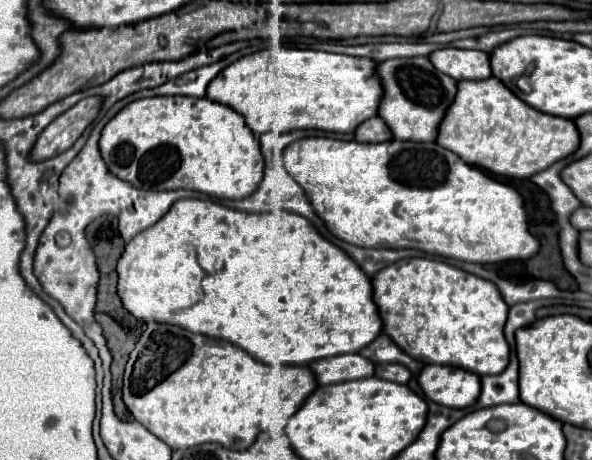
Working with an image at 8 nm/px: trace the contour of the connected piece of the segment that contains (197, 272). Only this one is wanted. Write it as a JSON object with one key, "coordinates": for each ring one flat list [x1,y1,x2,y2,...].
{"coordinates":[[180,199,176,201,170,211,154,223,150,229,144,229,134,237,130,243,126,243,124,253,118,259,116,265,118,271,118,297,124,305,124,309,134,315,140,321,158,321,158,323,170,323,178,325,182,329,190,329,194,333,202,333,208,337,218,337,224,341,230,341,232,345,238,345,246,353,250,353,254,359,268,363,268,365,308,365,310,361,344,355,344,353,358,353,366,345,370,345,382,331,382,321,378,317,378,309,372,301,372,285,370,277,350,261,350,257,330,243,328,239,322,239,322,235,308,223,304,217,298,217,288,211,272,211,272,213,244,213,234,211,224,205,202,201,202,199]]}

